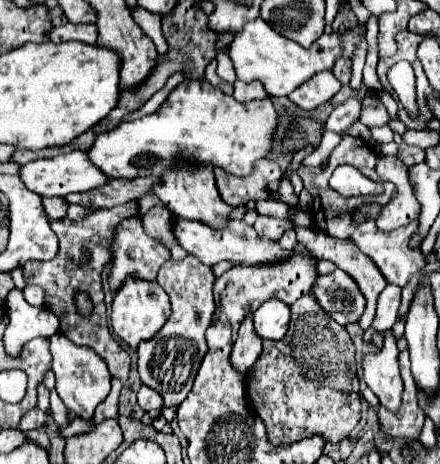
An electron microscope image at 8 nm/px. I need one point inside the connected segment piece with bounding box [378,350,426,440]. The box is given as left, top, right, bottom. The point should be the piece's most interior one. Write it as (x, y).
(406, 423)

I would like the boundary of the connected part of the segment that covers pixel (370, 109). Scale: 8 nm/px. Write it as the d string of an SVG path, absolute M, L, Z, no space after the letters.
M372 90L368 92L368 98L364 102L360 122L366 124L366 126L386 126L386 124L390 124L390 116L388 116L384 104L380 100L372 100L370 94L372 94Z

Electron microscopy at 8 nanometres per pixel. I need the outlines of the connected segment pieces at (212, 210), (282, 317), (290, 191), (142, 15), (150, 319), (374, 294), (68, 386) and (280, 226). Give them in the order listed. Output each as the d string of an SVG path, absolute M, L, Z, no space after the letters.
M174 168L172 172L164 172L162 176L162 184L160 188L156 188L154 192L164 206L174 212L180 218L188 218L188 220L200 220L216 230L224 228L230 222L230 214L232 214L232 206L226 204L218 190L216 190L216 180L214 180L214 170L212 168Z
M278 298L266 300L254 312L254 328L264 340L266 338L280 340L288 332L288 324L290 324L290 306L280 302Z
M282 176L282 182L280 182L280 200L290 204L292 208L298 204L298 200L294 198L294 188L292 188L292 182L288 176Z
M136 6L136 8L130 8L130 12L132 12L132 18L140 24L140 28L152 38L152 42L156 44L156 48L158 48L158 52L160 54L164 54L164 50L168 50L168 44L166 44L166 40L164 40L164 36L162 36L162 30L160 30L160 16L156 16L156 14L148 14L144 8L140 8L140 6Z
M128 276L124 284L118 288L118 292L114 294L112 314L110 314L112 330L116 332L118 338L122 338L132 348L136 348L140 340L150 340L164 326L168 316L170 316L170 300L158 282L148 282L148 280Z
M296 226L296 236L298 236L298 242L302 242L316 258L320 258L320 260L330 260L330 262L334 262L338 268L342 268L344 272L348 272L354 280L356 280L356 284L360 286L360 290L362 290L362 294L364 294L364 298L366 298L366 310L364 310L364 314L360 316L360 326L364 328L364 330L368 330L370 328L370 324L372 324L372 320L374 320L374 314L376 314L376 300L378 300L378 294L386 288L386 280L384 280L384 274L380 274L380 270L374 266L374 262L368 258L368 256L364 256L358 248L356 248L356 244L352 242L352 240L340 240L340 238L334 238L334 236L328 236L328 234L324 234L324 232L314 232L314 230L310 230L310 228L300 228L300 226Z
M62 334L50 336L50 350L52 350L52 370L56 374L56 392L66 404L66 408L82 418L90 418L94 414L94 408L104 402L104 398L110 392L110 372L108 366L96 352L88 346L72 344Z
M258 216L256 224L254 224L254 230L258 232L258 236L262 240L272 240L272 242L278 242L280 236L288 230L292 230L292 222L288 220L278 220L278 218L268 218L268 216Z

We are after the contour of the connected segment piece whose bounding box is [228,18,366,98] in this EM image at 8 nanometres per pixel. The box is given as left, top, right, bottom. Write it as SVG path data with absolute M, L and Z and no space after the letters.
M262 18L248 22L244 26L244 30L240 32L240 36L236 36L230 42L230 58L234 62L236 68L236 76L242 82L252 82L252 80L260 80L268 92L268 96L288 96L290 92L294 92L300 84L304 84L306 80L310 80L312 76L316 76L318 72L324 70L332 70L334 62L338 58L354 58L356 52L356 44L366 36L364 26L358 22L352 28L344 28L342 32L326 32L322 34L310 48L302 48L300 44L280 36L278 32L274 32Z

